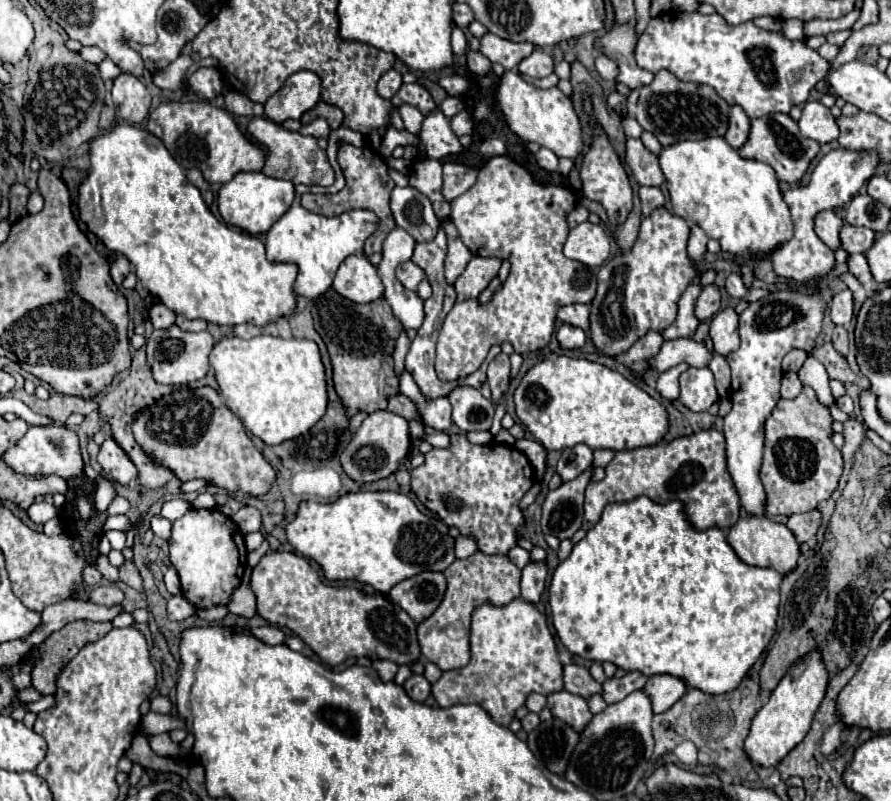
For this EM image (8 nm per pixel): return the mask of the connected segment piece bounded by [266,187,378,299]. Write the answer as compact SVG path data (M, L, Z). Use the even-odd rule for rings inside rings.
M298 187L292 207L266 233L266 257L272 263L292 263L298 267L294 293L314 299L332 287L338 265L348 255L364 255L364 241L376 231L378 217L368 209L352 209L338 217L322 217L300 205L304 187Z

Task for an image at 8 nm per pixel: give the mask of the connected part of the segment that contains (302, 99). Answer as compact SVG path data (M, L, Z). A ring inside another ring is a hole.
M298 71L286 79L282 89L278 89L264 105L266 117L274 123L284 123L286 119L300 119L300 115L312 109L320 101L320 77L312 71Z

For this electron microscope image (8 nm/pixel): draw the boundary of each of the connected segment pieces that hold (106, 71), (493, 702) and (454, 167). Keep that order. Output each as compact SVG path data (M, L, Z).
M104 59L102 63L98 63L98 69L100 69L100 77L104 77L104 81L116 79L120 75L120 69L110 59Z
M520 597L502 607L486 601L472 611L470 649L472 659L466 667L444 671L444 675L432 685L432 695L440 707L476 703L498 725L508 727L516 709L526 703L530 693L538 691L548 695L564 689L562 663L558 659L556 643L550 635L546 617L534 603Z
M444 163L444 173L442 173L444 199L450 203L458 195L466 193L476 183L476 175L478 171L472 167L466 167L460 163Z

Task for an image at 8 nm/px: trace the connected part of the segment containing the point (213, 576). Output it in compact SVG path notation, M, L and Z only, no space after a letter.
M188 509L182 519L172 523L170 563L180 577L182 595L196 609L228 605L246 569L244 535L218 509Z

